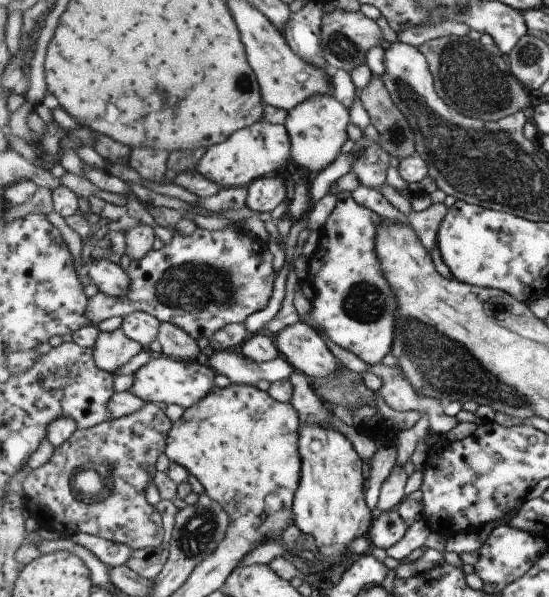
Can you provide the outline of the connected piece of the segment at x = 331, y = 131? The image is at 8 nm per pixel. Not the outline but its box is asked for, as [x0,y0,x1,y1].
[285,95,352,174]

